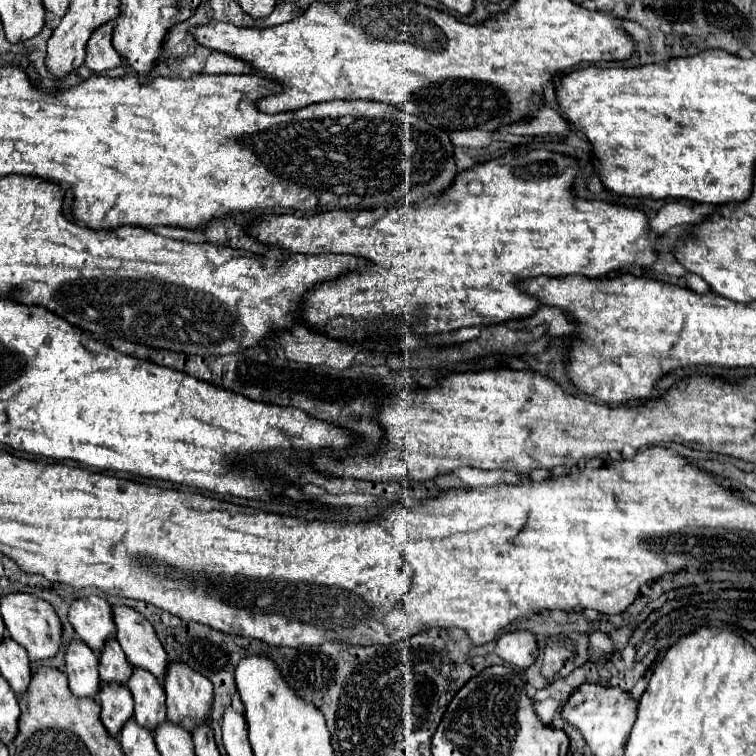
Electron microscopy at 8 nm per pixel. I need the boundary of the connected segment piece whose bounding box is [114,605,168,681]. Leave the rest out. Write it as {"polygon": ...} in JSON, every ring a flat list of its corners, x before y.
{"polygon":[[114,605,116,639,122,645,130,665,142,667,164,681,168,659,162,643,158,641,152,625,134,609,124,605]]}

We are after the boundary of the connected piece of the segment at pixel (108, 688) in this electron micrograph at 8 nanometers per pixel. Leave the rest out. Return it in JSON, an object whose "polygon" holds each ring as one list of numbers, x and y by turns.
{"polygon":[[102,683,100,687,100,719,104,723,104,727,108,729,108,733,112,737,118,737,122,727,126,725,128,719,132,719,134,715,134,699,132,693,116,683]]}

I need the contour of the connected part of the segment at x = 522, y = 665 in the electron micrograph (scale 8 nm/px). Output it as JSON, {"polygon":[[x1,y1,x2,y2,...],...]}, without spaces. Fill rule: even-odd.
{"polygon":[[508,631,496,641,496,655,514,669,528,669,538,657,538,643,530,631]]}

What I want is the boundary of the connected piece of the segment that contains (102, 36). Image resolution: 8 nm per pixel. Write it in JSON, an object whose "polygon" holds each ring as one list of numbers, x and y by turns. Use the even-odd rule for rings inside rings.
{"polygon":[[112,21,98,27,86,45,86,67,94,73,104,73,122,65,120,55,112,47,112,29]]}

